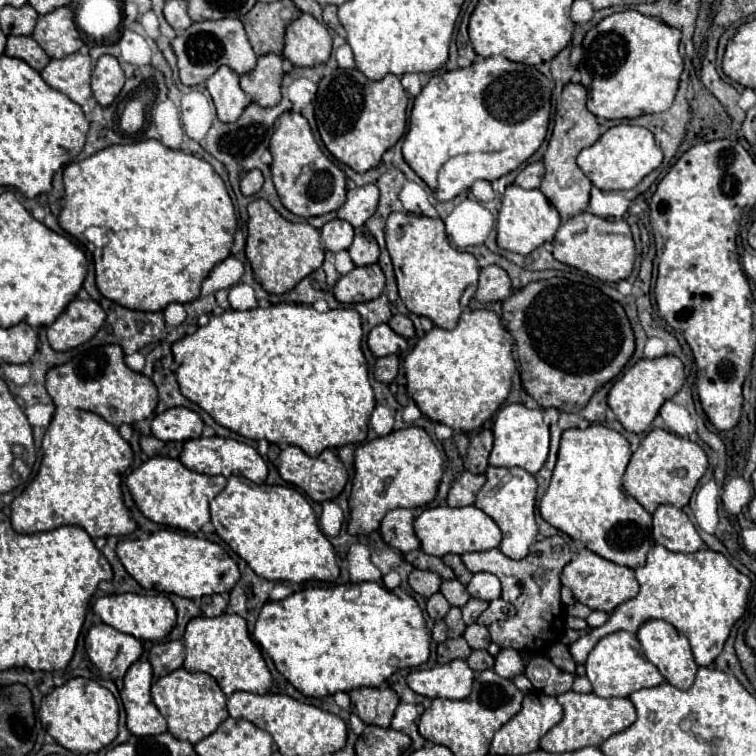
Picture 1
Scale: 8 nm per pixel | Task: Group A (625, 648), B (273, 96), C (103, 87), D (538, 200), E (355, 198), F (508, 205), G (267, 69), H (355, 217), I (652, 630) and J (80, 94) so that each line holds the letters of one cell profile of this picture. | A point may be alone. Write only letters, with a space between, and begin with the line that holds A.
A
B G
C
D F
E H
I
J

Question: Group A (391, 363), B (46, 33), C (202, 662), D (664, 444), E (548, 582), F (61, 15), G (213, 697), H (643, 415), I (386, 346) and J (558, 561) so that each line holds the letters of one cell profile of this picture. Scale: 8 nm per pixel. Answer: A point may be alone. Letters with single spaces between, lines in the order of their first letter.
A
B F
C
D
E J
G
H
I

